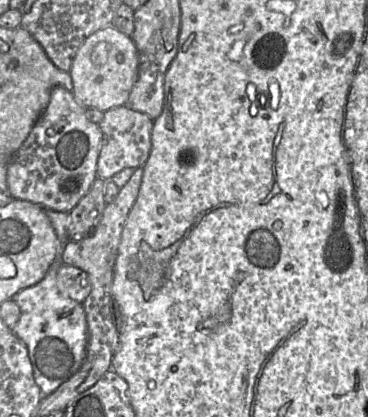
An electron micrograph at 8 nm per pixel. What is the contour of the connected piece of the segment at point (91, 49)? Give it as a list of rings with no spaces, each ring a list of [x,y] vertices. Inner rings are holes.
[[[111,25],[96,31],[83,42],[69,71],[75,99],[86,108],[97,108],[103,112],[124,105],[137,81],[139,63],[132,37]]]

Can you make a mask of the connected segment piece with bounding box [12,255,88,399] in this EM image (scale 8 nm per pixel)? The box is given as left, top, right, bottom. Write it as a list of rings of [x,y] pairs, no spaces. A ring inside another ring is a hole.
[[[56,255],[45,277],[37,284],[19,291],[12,299],[20,308],[14,333],[24,342],[42,397],[47,397],[71,378],[86,356],[88,329],[82,303],[63,295],[57,286],[57,272],[63,264]]]

